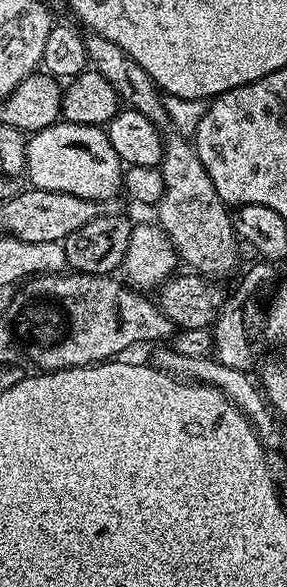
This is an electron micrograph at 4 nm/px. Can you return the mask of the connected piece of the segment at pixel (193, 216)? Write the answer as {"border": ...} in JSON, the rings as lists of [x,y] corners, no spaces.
{"border":[[[94,35],[84,36],[83,41],[88,62],[93,66],[94,72],[109,79],[120,98],[130,108],[141,111],[141,115],[145,115],[145,119],[149,119],[149,123],[153,123],[153,127],[157,127],[163,137],[161,170],[164,193],[157,204],[157,224],[171,240],[180,262],[191,268],[188,270],[208,279],[224,279],[223,277],[229,276],[235,265],[235,241],[237,242],[232,214],[217,195],[213,179],[209,179],[209,171],[201,167],[201,159],[194,144],[179,134],[177,127],[173,127],[173,119],[169,119],[169,111],[165,111],[164,94],[153,83],[153,79],[145,75],[142,67],[128,53],[121,51],[121,47],[117,47],[117,43]]]}

